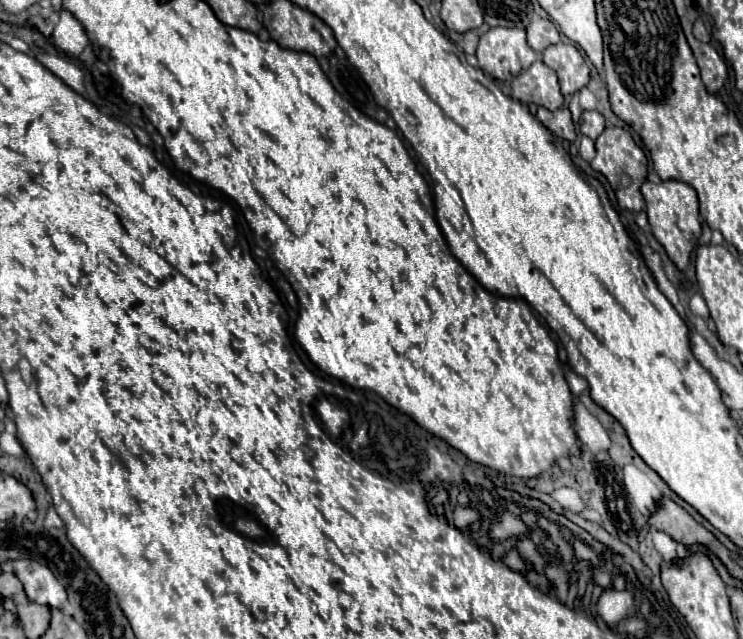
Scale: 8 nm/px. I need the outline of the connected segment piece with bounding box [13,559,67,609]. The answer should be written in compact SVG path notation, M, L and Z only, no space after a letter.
M21 559L13 561L13 567L15 575L25 587L29 601L45 603L55 609L63 607L63 603L67 601L67 591L63 589L63 585L59 585L55 575L45 565L39 565L33 559Z

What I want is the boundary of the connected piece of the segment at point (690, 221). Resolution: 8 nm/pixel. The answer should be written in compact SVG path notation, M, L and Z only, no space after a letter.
M645 181L641 187L643 199L645 199L645 211L651 225L651 231L655 239L663 245L667 257L677 265L677 269L685 269L691 251L697 245L697 239L701 237L701 223L699 223L699 199L693 187L689 187L683 181L663 181L663 183L651 183Z

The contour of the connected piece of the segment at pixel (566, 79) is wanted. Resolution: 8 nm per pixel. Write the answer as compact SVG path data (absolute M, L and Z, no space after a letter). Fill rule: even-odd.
M555 43L543 51L543 63L555 69L561 85L561 93L573 95L589 83L589 67L575 45Z

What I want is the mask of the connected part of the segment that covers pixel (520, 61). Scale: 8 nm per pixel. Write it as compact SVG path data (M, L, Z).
M491 27L479 39L479 67L497 81L511 81L535 59L537 53L527 45L523 29Z

